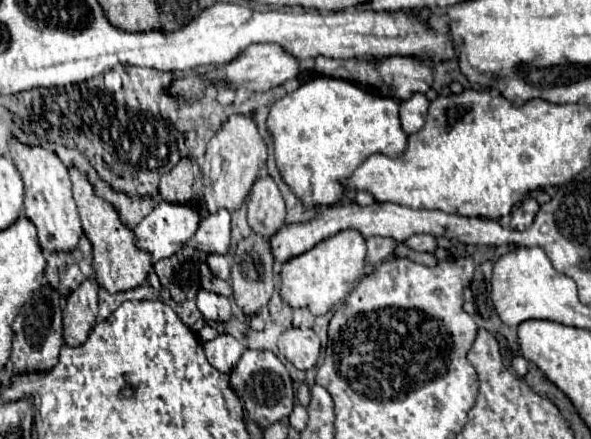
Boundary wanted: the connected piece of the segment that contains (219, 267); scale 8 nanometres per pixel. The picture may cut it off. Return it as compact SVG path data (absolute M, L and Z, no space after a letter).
M209 255L207 257L207 265L211 269L211 273L219 279L229 279L229 273L231 273L231 267L229 267L229 261L225 255Z

